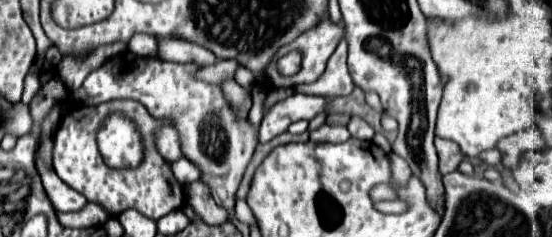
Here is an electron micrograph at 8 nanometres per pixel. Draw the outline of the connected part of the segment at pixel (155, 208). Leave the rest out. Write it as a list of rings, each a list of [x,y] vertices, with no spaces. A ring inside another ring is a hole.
[[[113,100],[101,103],[97,106],[77,106],[67,111],[59,123],[59,129],[55,133],[53,141],[53,167],[57,169],[57,175],[75,191],[85,195],[87,201],[101,205],[109,215],[117,217],[125,209],[136,208],[145,217],[159,221],[163,215],[181,209],[185,203],[185,187],[175,179],[171,165],[167,159],[161,157],[155,145],[157,128],[165,127],[167,119],[154,119],[147,109],[133,100]],[[111,111],[121,111],[129,119],[135,121],[135,125],[143,139],[144,158],[143,163],[137,169],[111,169],[105,165],[103,157],[97,151],[95,133],[99,123],[107,117]],[[129,185],[129,189],[125,189]]]

